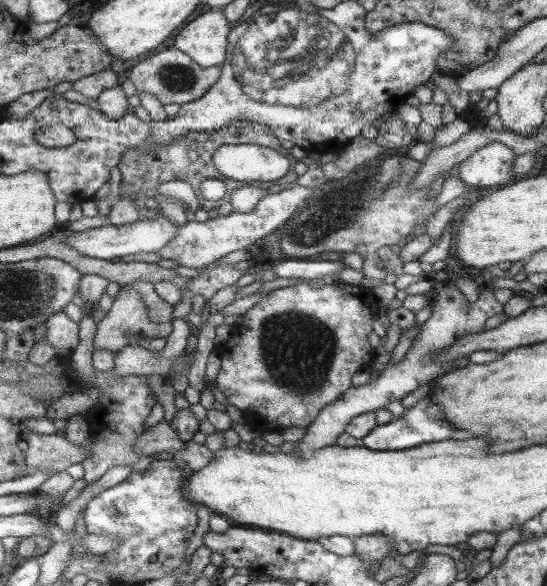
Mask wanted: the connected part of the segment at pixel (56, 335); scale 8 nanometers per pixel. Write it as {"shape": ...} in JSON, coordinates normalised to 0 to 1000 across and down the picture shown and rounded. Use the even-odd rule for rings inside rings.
{"shape":[[[117,532],[93,538],[84,548],[84,556],[86,582],[93,582],[104,609],[130,604],[141,596],[146,558]]]}

